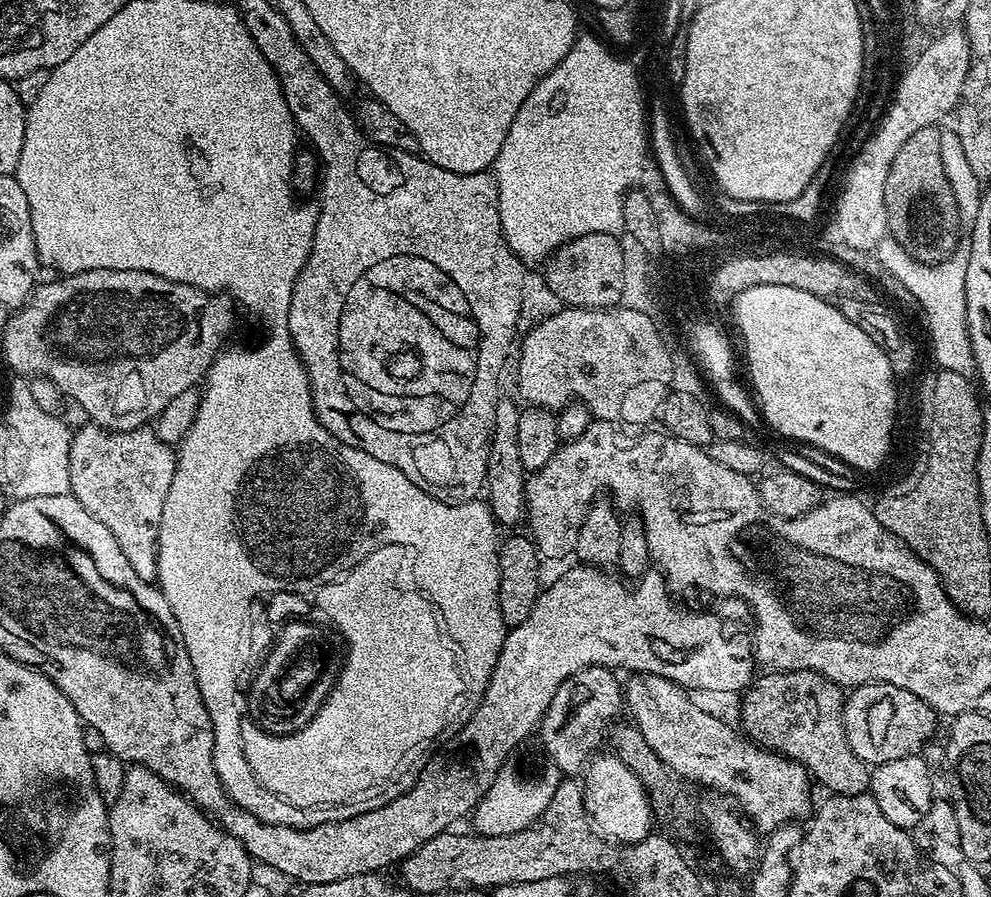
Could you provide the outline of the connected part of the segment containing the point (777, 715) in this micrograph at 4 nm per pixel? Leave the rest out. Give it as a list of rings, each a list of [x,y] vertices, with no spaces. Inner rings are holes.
[[[768,670],[763,674],[753,679],[742,696],[744,705],[740,708],[740,720],[748,739],[769,752],[778,752],[798,762],[819,787],[821,784],[829,788],[829,793],[865,795],[872,787],[872,774],[869,764],[850,750],[846,738],[845,689],[814,670]]]

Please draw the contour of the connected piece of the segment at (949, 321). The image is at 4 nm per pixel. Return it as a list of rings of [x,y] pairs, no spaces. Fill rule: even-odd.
[[[891,238],[883,239],[875,252],[880,259],[881,269],[885,273],[889,272],[920,303],[920,308],[924,311],[924,324],[928,327],[928,344],[936,359],[935,367],[967,373],[970,368],[966,318],[967,259],[963,255],[952,254],[940,263],[920,263]]]

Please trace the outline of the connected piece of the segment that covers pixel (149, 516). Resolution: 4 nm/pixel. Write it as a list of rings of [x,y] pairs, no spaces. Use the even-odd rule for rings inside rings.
[[[84,422],[72,433],[70,442],[70,486],[75,500],[82,502],[82,506],[118,542],[122,554],[126,554],[126,562],[134,569],[138,578],[149,582],[155,581],[158,574],[158,545],[156,539],[160,533],[162,522],[162,508],[166,506],[166,496],[170,494],[170,486],[174,482],[176,473],[177,453],[173,445],[166,444],[159,439],[151,427],[135,428],[129,432],[111,432],[109,428],[99,428],[97,424]]]

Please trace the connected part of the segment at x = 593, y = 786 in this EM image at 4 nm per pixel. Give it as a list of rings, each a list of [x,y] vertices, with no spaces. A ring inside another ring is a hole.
[[[603,752],[588,761],[583,776],[584,805],[593,827],[603,837],[621,844],[637,844],[651,835],[654,809],[641,780],[615,753]]]

